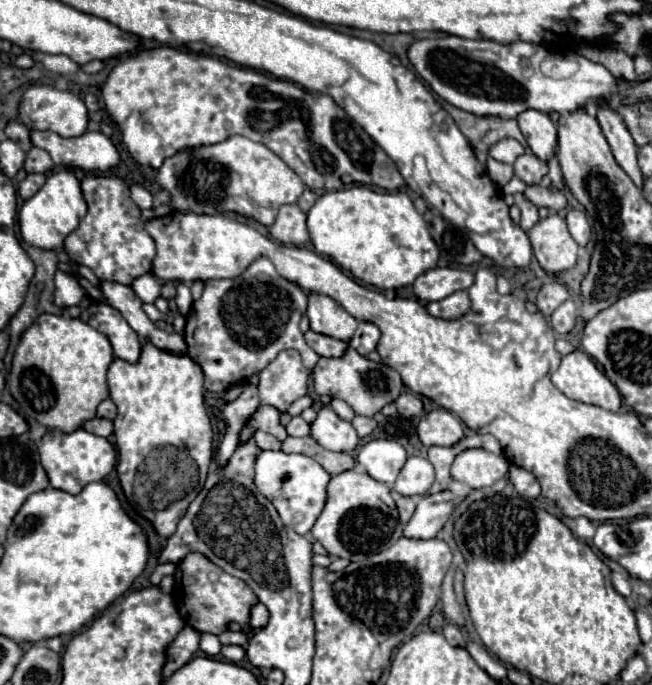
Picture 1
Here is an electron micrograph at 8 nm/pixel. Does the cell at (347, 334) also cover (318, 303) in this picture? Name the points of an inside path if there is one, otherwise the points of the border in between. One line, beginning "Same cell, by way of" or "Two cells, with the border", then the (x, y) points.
Same cell, by way of (345, 330)

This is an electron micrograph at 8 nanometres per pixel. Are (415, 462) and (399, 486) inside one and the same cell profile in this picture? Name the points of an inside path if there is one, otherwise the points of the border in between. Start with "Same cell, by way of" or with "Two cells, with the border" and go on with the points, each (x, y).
Same cell, by way of (406, 485)

